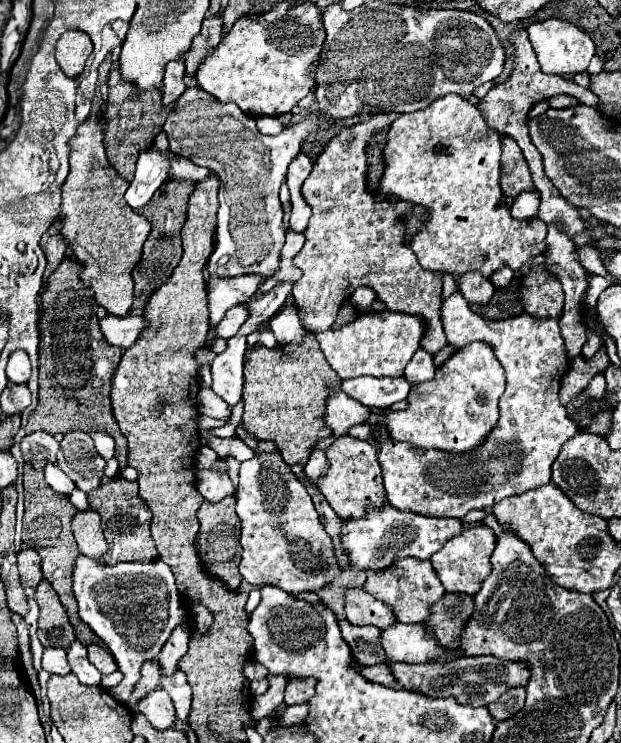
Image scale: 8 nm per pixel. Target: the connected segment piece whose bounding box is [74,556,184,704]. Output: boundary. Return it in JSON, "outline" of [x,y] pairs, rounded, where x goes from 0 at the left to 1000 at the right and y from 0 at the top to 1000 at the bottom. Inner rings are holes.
{"outline":[[[126,748],[119,759],[119,802],[126,808],[129,832],[167,861],[190,902],[200,907],[196,918],[174,931],[187,945],[203,948],[225,915],[229,894],[251,888],[277,848],[296,837],[296,816],[280,775],[258,754],[245,759],[193,756],[177,764],[161,754]]]}

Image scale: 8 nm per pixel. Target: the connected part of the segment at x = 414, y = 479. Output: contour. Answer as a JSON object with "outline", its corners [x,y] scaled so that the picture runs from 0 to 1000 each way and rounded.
{"outline":[[[741,393],[728,396],[712,409],[712,436],[715,447],[725,463],[734,468],[744,468],[760,460],[779,460],[792,466],[795,479],[815,498],[815,528],[805,536],[805,563],[795,579],[779,590],[776,598],[767,600],[767,606],[747,608],[747,611],[728,611],[715,606],[676,606],[663,598],[641,595],[628,587],[628,579],[618,568],[599,571],[599,579],[605,579],[605,595],[609,595],[609,622],[615,630],[618,643],[618,659],[625,676],[654,689],[670,689],[680,694],[721,694],[721,697],[747,697],[757,686],[789,686],[799,676],[818,668],[834,668],[850,659],[870,657],[886,649],[886,627],[895,619],[902,600],[931,584],[928,573],[921,573],[921,565],[911,557],[911,549],[902,544],[899,525],[902,511],[915,501],[915,482],[908,476],[908,460],[902,452],[899,431],[863,431],[850,423],[837,423],[815,431],[779,431],[776,425],[763,423],[754,415],[754,406],[744,401]]]}

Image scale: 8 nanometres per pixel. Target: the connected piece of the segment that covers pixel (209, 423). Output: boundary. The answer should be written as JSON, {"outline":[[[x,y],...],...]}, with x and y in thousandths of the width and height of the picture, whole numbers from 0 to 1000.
{"outline":[[[332,559],[319,560],[319,576],[320,579],[338,579],[338,576],[351,576],[357,573],[364,573],[370,568],[370,560],[364,563],[364,565],[345,565],[337,564]]]}

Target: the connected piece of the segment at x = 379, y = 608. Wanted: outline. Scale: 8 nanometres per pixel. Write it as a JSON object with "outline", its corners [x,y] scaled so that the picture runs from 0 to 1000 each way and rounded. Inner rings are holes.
{"outline":[[[576,791],[557,797],[557,829],[570,843],[605,843],[612,848],[622,848],[638,837],[628,816]]]}

